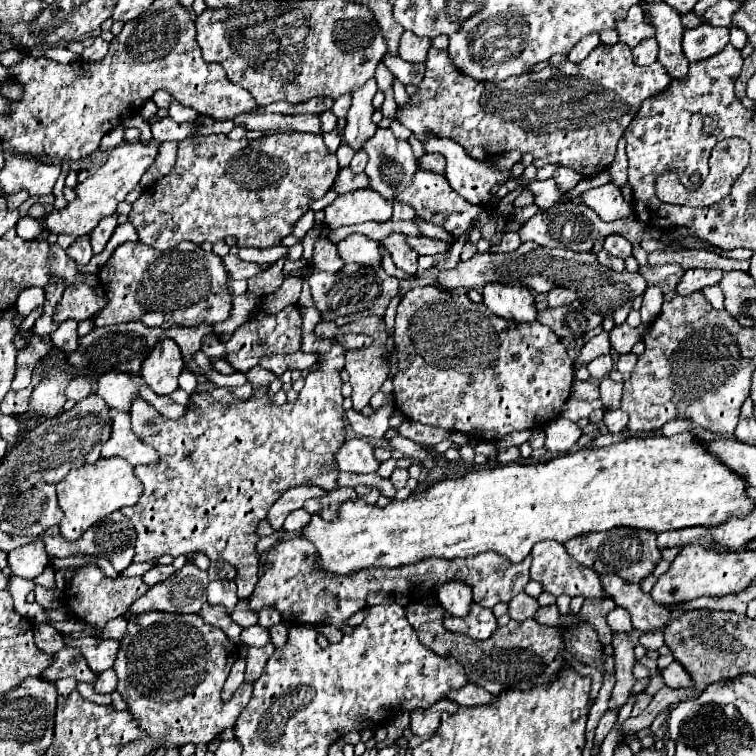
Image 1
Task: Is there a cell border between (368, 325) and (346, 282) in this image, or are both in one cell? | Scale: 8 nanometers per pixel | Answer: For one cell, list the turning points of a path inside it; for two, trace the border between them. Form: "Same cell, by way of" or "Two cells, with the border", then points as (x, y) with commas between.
Two cells, with the border (321, 320), (335, 323), (337, 326), (344, 326), (348, 323), (357, 321), (358, 319), (366, 318), (367, 316), (378, 316), (384, 318)

